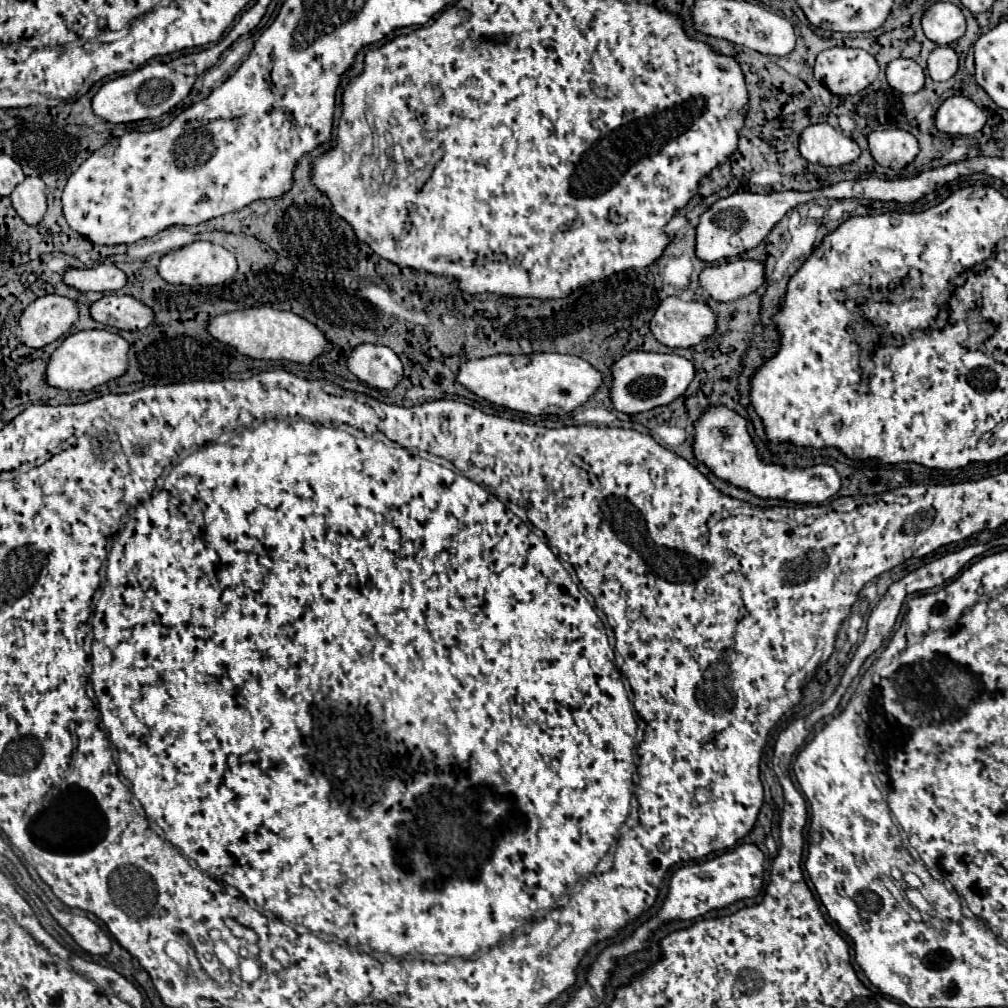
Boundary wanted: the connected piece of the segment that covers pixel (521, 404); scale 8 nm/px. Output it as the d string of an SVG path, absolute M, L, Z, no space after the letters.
M493 355L487 359L467 361L459 369L457 381L477 397L483 397L495 405L505 405L531 415L559 415L583 405L603 385L603 373L575 355Z

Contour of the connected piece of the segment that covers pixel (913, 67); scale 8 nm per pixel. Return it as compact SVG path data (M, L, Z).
M895 59L887 65L887 83L901 93L917 93L923 89L925 73L911 59Z

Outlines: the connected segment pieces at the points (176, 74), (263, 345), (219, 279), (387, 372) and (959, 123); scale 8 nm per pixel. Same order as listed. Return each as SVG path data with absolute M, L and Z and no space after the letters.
M227 39L215 43L213 47L201 51L201 53L191 53L175 59L173 63L147 63L141 69L121 75L117 79L111 79L103 83L103 87L95 93L92 98L92 110L97 117L109 121L109 123L131 123L131 121L141 121L141 119L153 119L169 109L173 109L181 99L185 99L197 79L205 69L213 67L219 59L219 55L231 45L233 41L227 43Z
M251 307L251 309L223 313L209 323L209 333L221 343L231 345L239 353L253 359L273 359L273 361L287 359L287 361L309 365L319 355L335 349L335 345L325 337L325 333L319 331L307 319L295 313L277 311L271 307Z
M195 241L183 249L167 253L159 261L159 275L173 285L187 285L187 287L207 287L207 285L219 285L229 281L237 271L237 261L231 251L227 251L221 245L209 243L209 241Z
M359 345L351 351L347 367L361 381L391 391L403 379L403 365L399 357L383 345Z
M963 95L945 99L935 115L935 127L947 135L979 133L985 121L987 121L985 113Z

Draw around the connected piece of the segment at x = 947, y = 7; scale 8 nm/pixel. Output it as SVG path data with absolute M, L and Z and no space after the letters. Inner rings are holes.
M933 3L925 11L921 25L925 37L937 45L949 45L965 33L965 17L953 3Z

